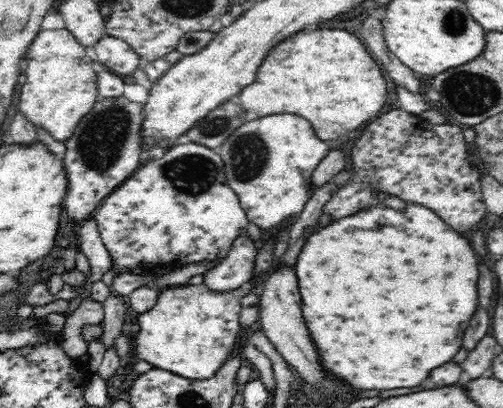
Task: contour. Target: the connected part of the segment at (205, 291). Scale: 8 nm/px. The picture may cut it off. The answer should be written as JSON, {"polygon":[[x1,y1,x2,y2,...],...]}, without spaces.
{"polygon":[[346,168,338,172,330,182,316,187,313,196,300,213,300,218,293,222,293,226,288,230,287,249,284,254,276,262,272,262,264,272,260,272,240,288,228,292,216,292,202,283,178,285,160,291,157,303,148,312,139,313,137,316,140,331,134,336,135,359,148,362,154,369,162,369,194,381,212,378,231,357,233,348,238,342,238,333,241,330,240,298,248,293,260,296,263,293,264,281,274,271,284,267,292,268,296,264,296,258,306,240,306,236,302,236,306,227,319,224,322,208,350,181,351,170]]}

